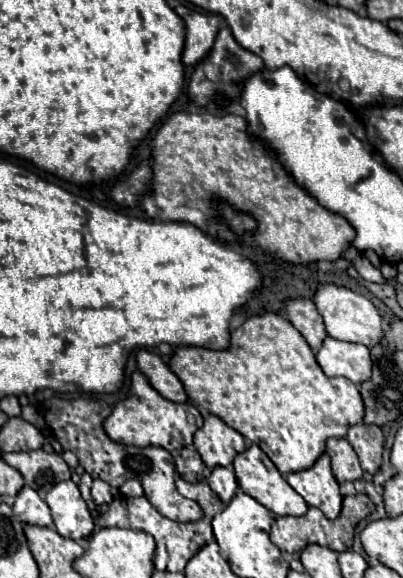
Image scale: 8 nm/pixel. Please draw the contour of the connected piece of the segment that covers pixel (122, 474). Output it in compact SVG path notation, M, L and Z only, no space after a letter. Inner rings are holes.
M54 396L42 404L42 416L44 416L46 424L52 428L56 440L62 444L64 450L72 450L78 456L80 466L92 478L100 478L114 488L120 488L126 480L136 478L144 488L144 496L166 518L176 520L176 522L200 520L204 514L200 504L184 498L174 486L176 470L174 470L174 460L172 460L170 452L164 448L158 448L158 446L138 448L138 446L124 446L124 444L116 444L116 442L108 440L108 436L102 428L102 422L110 416L110 412L112 412L112 408L98 398L66 400L66 398Z

